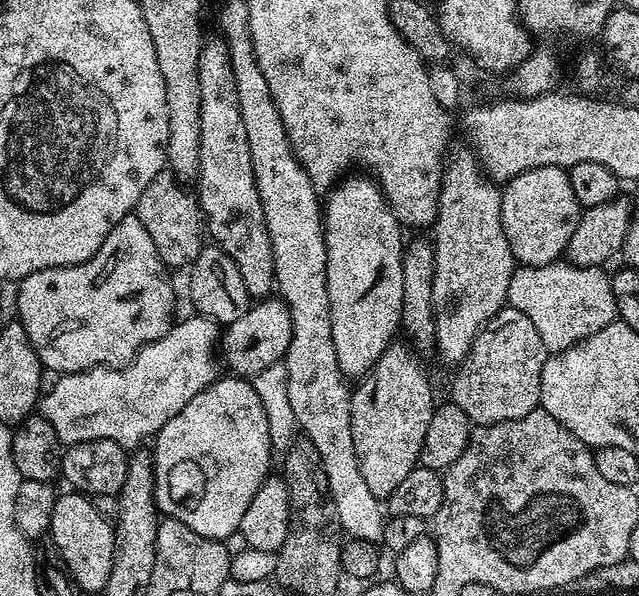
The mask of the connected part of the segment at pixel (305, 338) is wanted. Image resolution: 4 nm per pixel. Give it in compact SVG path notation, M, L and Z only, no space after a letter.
M246 27L246 29L227 29L222 37L229 47L231 62L233 63L233 75L237 79L237 99L241 107L241 119L245 123L245 135L249 135L249 155L253 163L257 191L263 204L265 223L273 247L274 284L277 286L277 293L279 289L278 296L287 305L287 310L291 316L291 342L285 358L289 371L289 404L293 407L295 423L301 430L302 436L308 437L313 443L313 447L317 447L317 455L321 455L321 463L325 467L327 492L331 494L331 502L339 520L340 530L348 538L356 537L357 539L379 543L383 539L385 509L381 502L371 494L369 486L365 484L357 459L357 451L353 451L352 390L349 388L342 371L339 370L337 351L333 347L331 304L327 290L327 244L323 238L324 214L321 212L321 197L314 183L309 179L307 172L299 166L295 152L291 150L287 132L281 123L279 108L273 103L273 95L269 91L269 85L265 83L265 75L255 58L249 27Z

